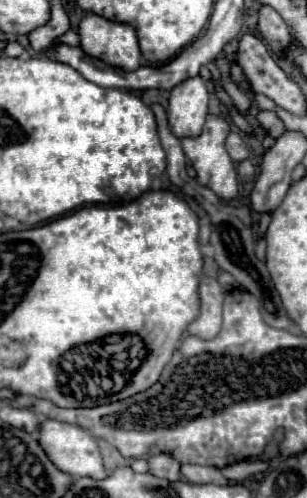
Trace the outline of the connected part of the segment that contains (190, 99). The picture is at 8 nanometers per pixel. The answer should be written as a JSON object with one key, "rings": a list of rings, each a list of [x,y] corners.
{"rings":[[[189,77],[169,95],[169,127],[177,137],[197,137],[209,113],[209,91],[201,77]]]}

